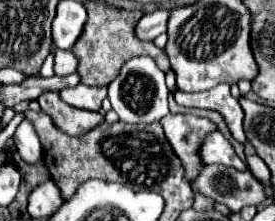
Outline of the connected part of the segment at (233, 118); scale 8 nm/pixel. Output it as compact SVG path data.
M218 84L216 88L204 90L204 92L196 92L196 94L188 94L188 92L174 92L174 98L180 106L186 108L206 108L206 110L216 110L222 114L222 118L228 124L230 134L240 142L246 144L246 136L242 130L242 118L244 112L238 104L238 100L230 94L230 86L228 84Z

